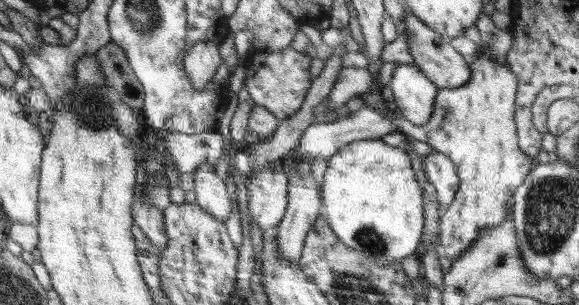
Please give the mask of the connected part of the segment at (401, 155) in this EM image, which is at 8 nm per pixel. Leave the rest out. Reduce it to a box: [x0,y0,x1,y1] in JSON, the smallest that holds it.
[322,140,423,266]

